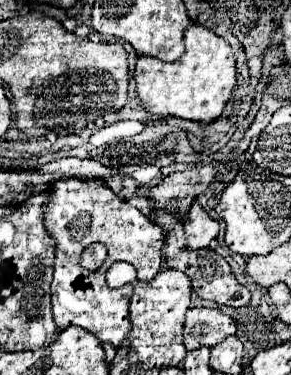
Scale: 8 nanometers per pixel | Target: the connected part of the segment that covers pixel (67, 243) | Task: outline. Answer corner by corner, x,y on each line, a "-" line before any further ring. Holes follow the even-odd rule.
59,179
53,183
53,195
45,209
45,227
55,237
55,275
51,283
53,299
53,319
57,327
79,325
91,331
101,343
111,343
119,347
131,331
129,321
129,301
133,297
133,287
125,285
121,289
111,289
105,283
105,271
113,261
131,261
137,267
137,279
149,281
161,269
161,245
165,241
163,229
151,223
147,215
119,199
103,183
89,183
81,179
-
91,243
103,243
107,247
107,259
97,271
85,271
79,265
81,253

